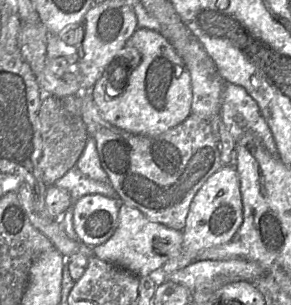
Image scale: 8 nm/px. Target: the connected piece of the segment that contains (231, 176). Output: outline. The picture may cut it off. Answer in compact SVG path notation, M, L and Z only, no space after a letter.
M231 165L221 167L199 189L194 196L182 235L182 252L178 257L169 259L158 275L167 275L180 270L193 261L203 250L229 242L243 222L243 206L240 183L236 169Z

